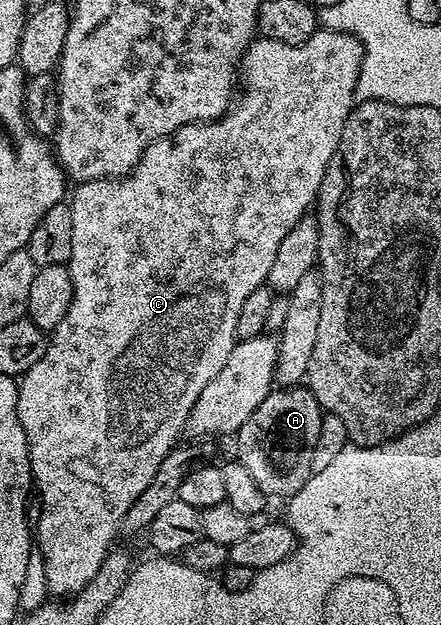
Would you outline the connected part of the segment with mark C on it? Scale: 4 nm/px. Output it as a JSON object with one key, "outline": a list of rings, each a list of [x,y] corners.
{"outline":[[[318,29],[314,35],[307,37],[307,41],[303,41],[299,45],[287,45],[283,41],[275,41],[264,37],[254,38],[253,42],[249,44],[249,48],[245,50],[244,55],[241,56],[239,79],[243,84],[243,90],[240,92],[236,102],[230,106],[229,110],[221,118],[213,119],[210,123],[183,125],[175,134],[155,141],[143,153],[143,157],[137,162],[135,169],[129,172],[128,175],[121,176],[120,179],[96,179],[95,181],[78,182],[76,184],[77,192],[74,193],[73,199],[71,195],[71,206],[73,209],[71,213],[72,240],[71,257],[67,264],[71,273],[71,281],[73,282],[71,309],[67,309],[67,317],[63,317],[63,321],[59,321],[57,328],[48,336],[43,357],[39,357],[39,361],[35,361],[35,365],[31,365],[31,369],[27,369],[24,375],[20,376],[17,385],[17,416],[23,425],[23,433],[27,437],[29,467],[33,470],[35,491],[36,494],[37,491],[41,494],[41,516],[38,519],[36,516],[35,519],[35,547],[36,550],[40,551],[45,562],[45,585],[50,596],[72,597],[78,595],[93,580],[95,573],[99,573],[99,565],[103,565],[103,561],[108,557],[109,552],[114,550],[116,543],[113,542],[119,539],[121,522],[127,517],[127,509],[131,509],[131,505],[135,505],[135,497],[139,497],[139,493],[143,493],[143,489],[147,489],[147,485],[151,485],[155,473],[159,473],[161,462],[169,456],[170,451],[174,447],[178,446],[180,439],[177,438],[180,437],[181,431],[183,435],[183,428],[188,424],[191,409],[195,405],[195,401],[199,401],[199,393],[203,393],[203,389],[207,389],[207,381],[214,379],[219,373],[219,369],[223,369],[223,365],[227,365],[227,357],[231,357],[231,349],[239,342],[237,326],[239,325],[239,313],[243,309],[243,301],[247,301],[247,297],[254,289],[266,286],[271,273],[271,265],[275,262],[275,252],[279,250],[279,241],[283,241],[283,237],[287,237],[287,233],[291,233],[291,229],[295,229],[297,222],[314,206],[316,197],[321,192],[321,182],[327,173],[331,157],[337,152],[337,146],[343,137],[343,125],[347,125],[347,117],[353,112],[355,106],[357,78],[359,77],[359,69],[361,68],[364,52],[360,41],[357,40],[357,36],[348,35],[345,31]]]}

